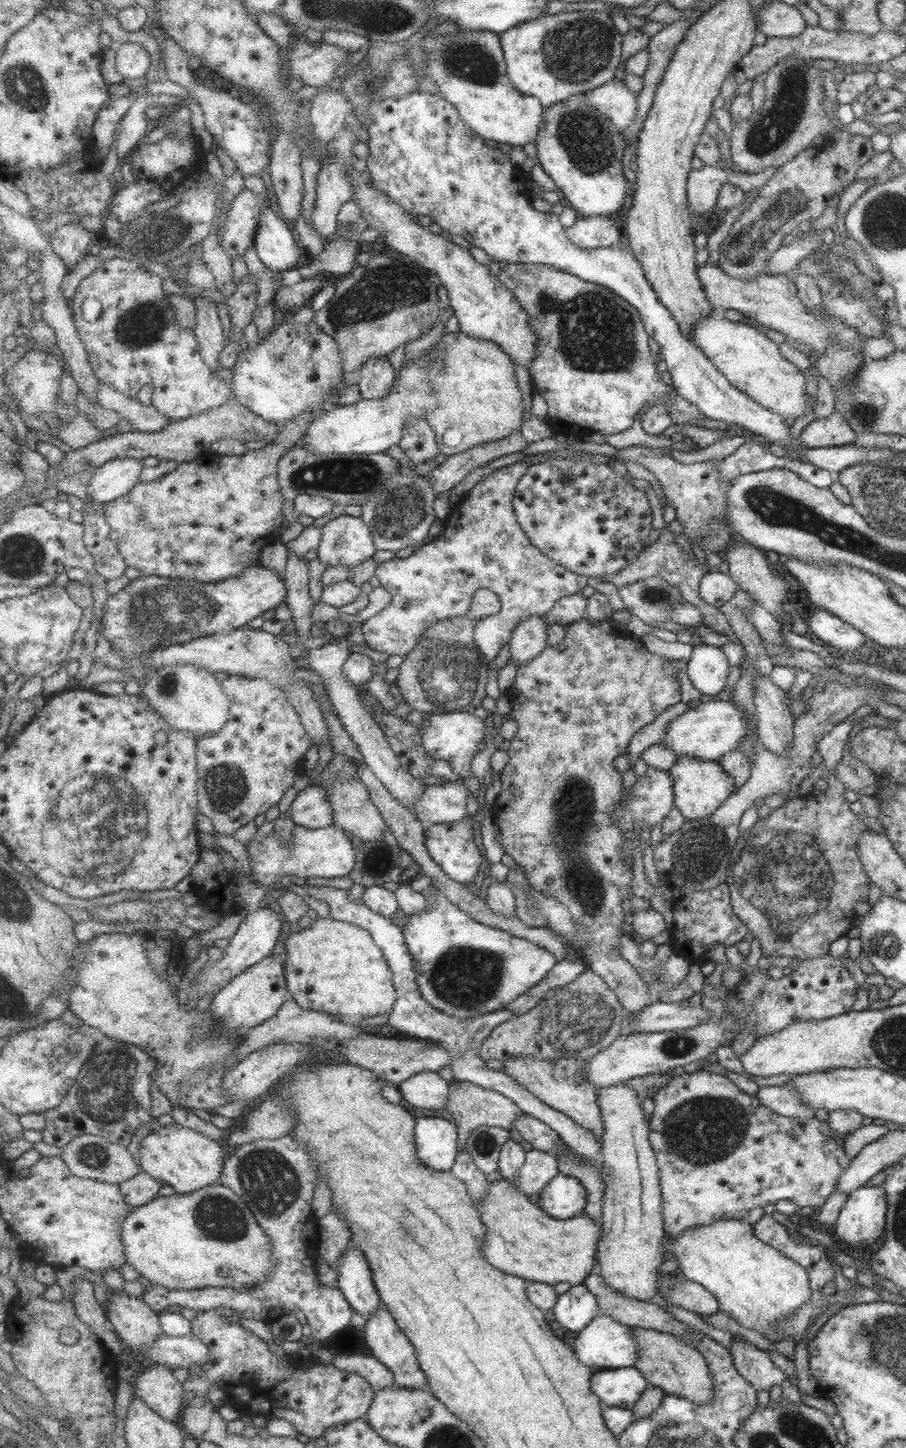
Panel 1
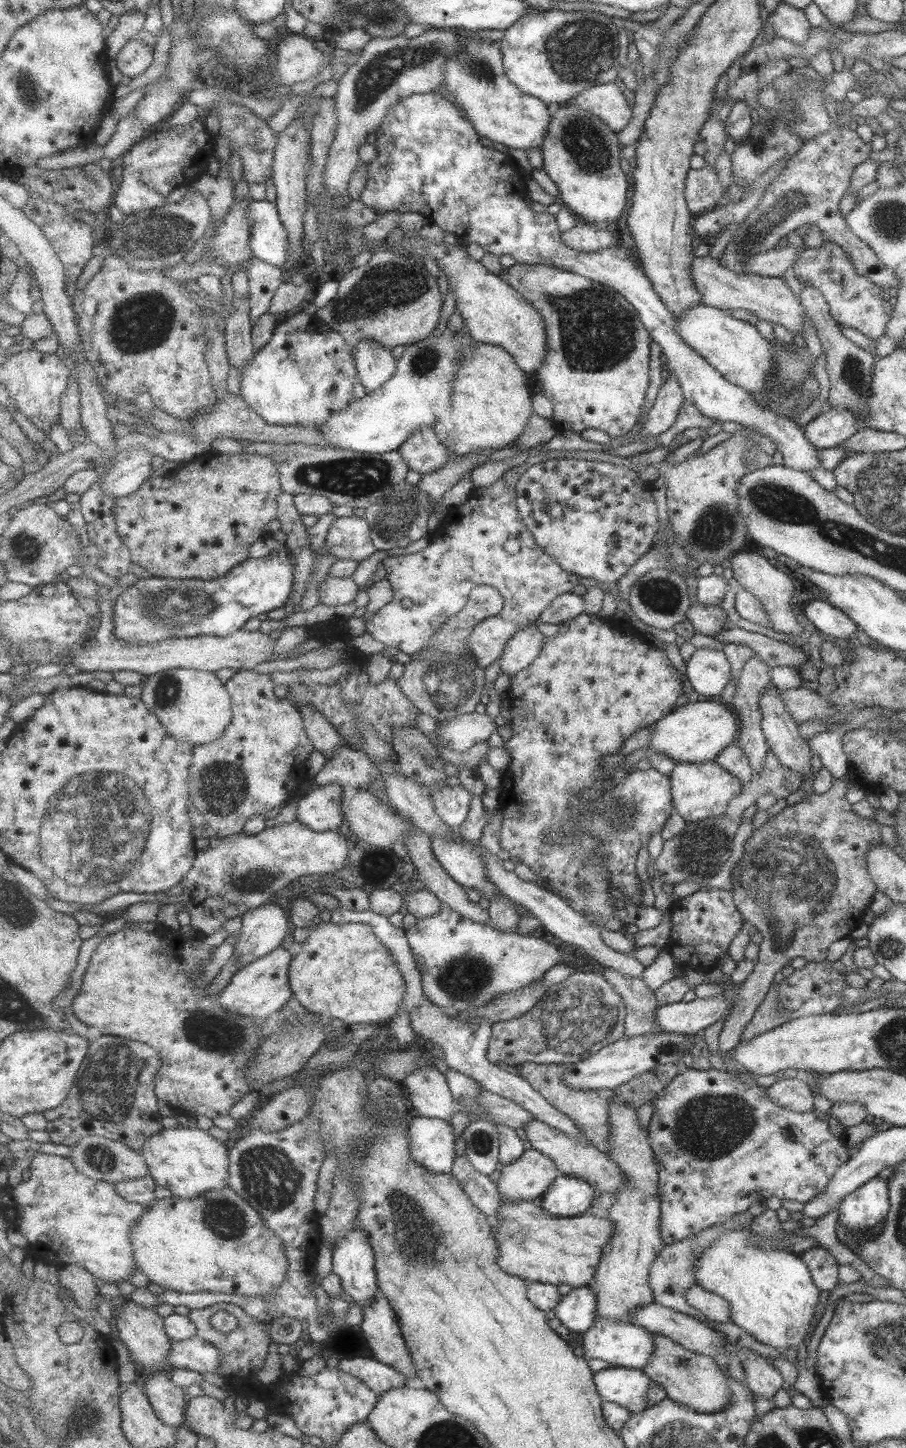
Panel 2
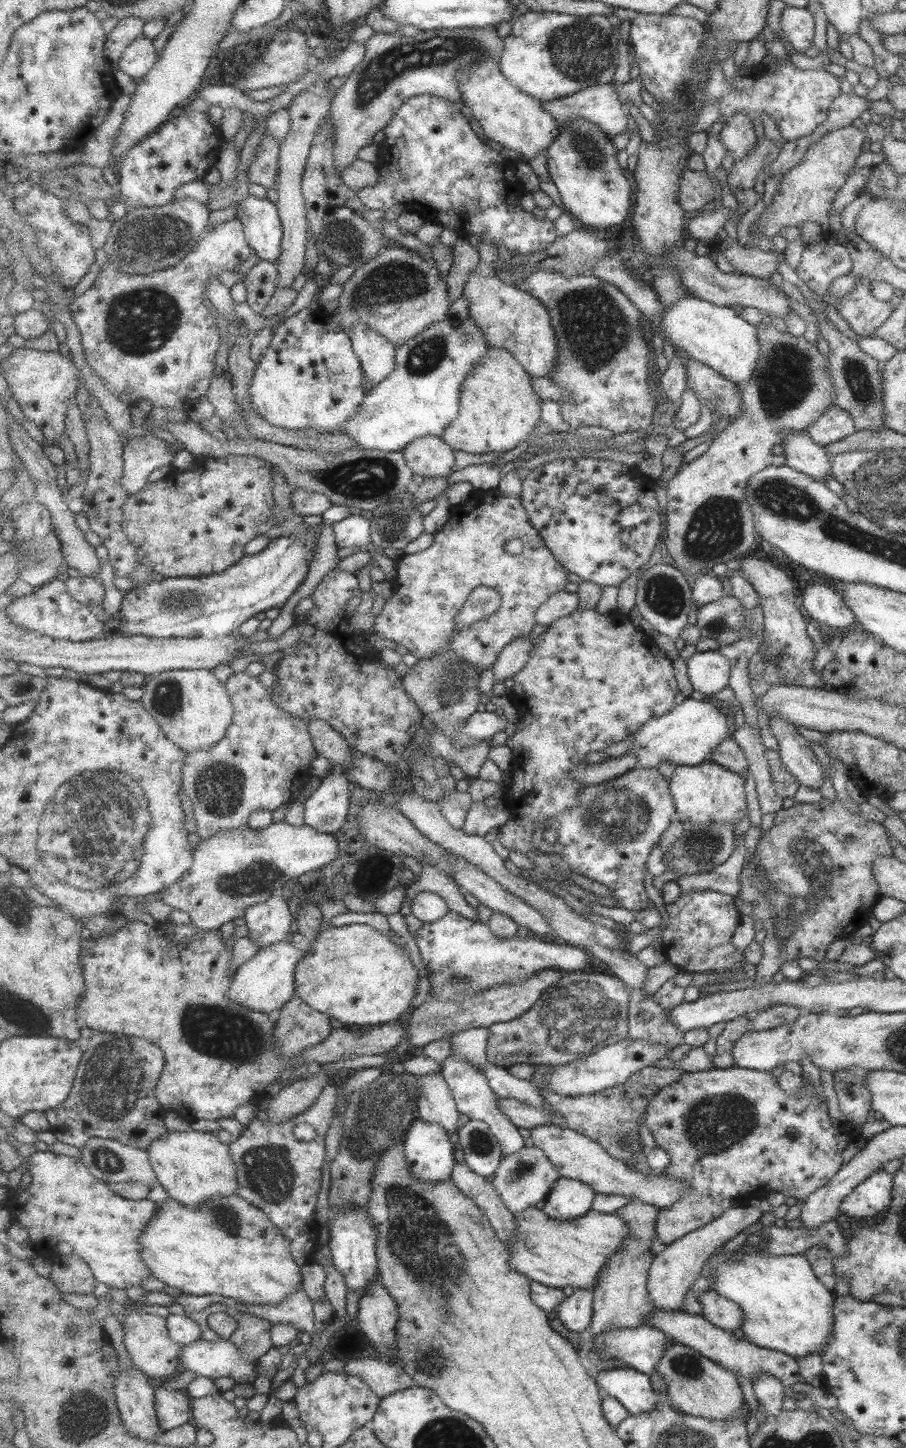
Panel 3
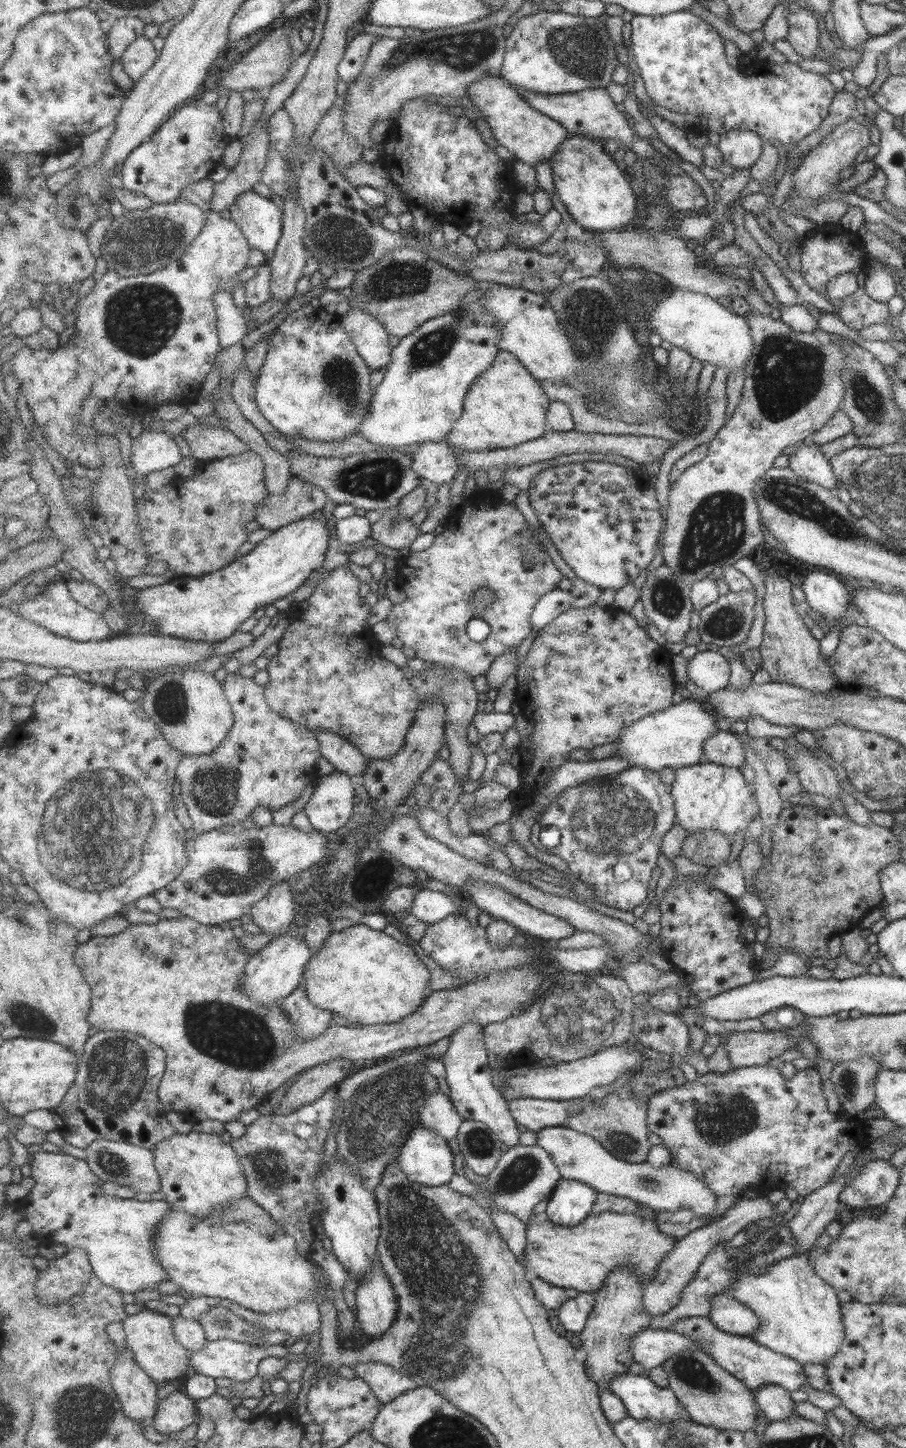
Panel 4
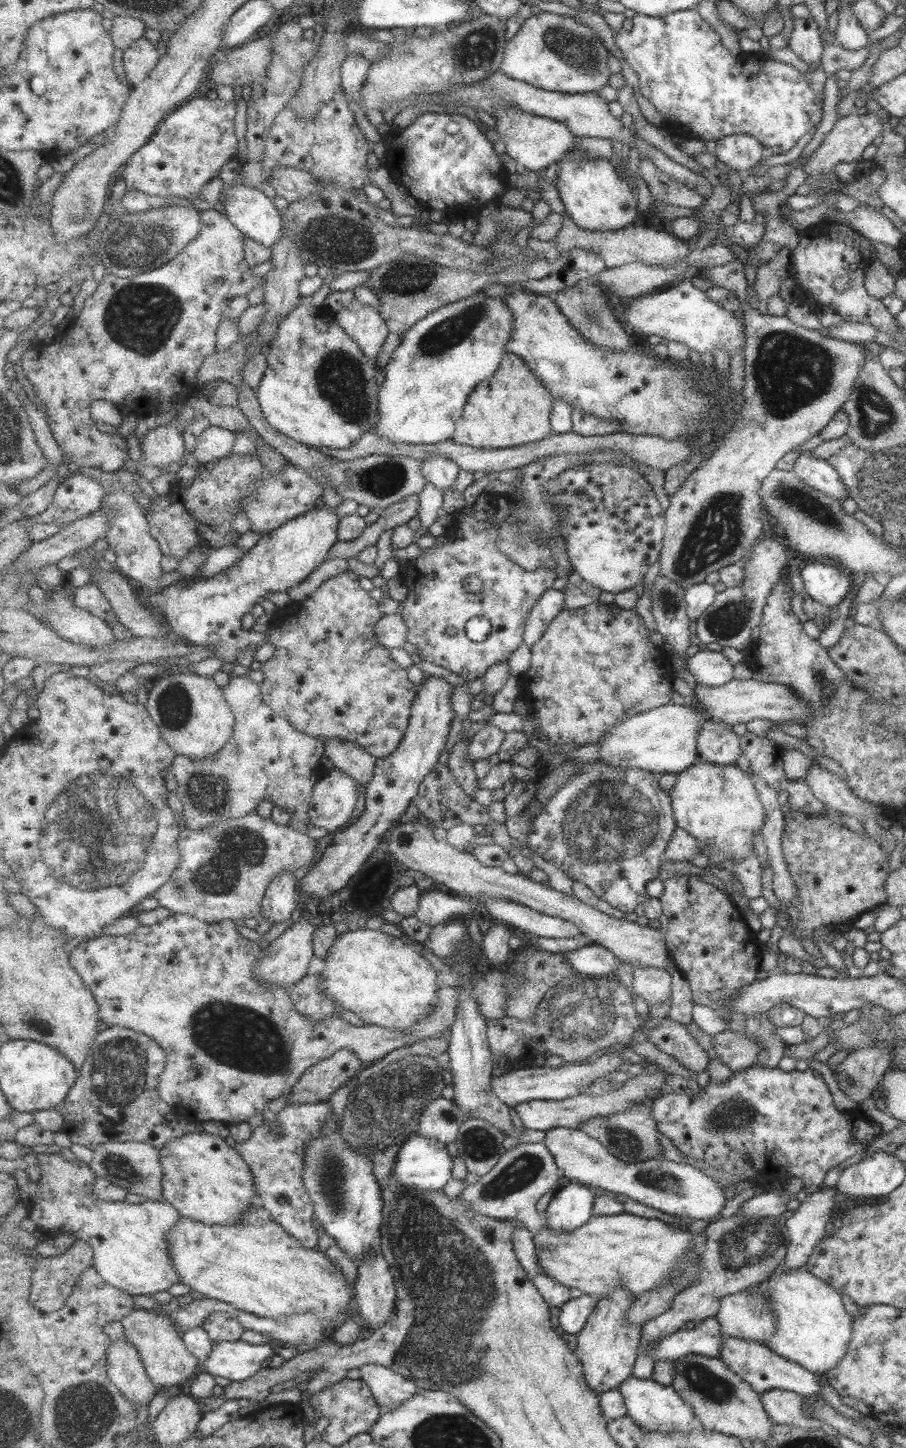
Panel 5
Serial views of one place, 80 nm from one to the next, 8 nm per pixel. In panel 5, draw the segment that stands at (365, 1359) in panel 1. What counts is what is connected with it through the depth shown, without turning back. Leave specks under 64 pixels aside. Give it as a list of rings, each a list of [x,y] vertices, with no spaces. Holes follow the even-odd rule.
[[[377,1364],[363,1366],[360,1369],[360,1375],[385,1413],[403,1406],[405,1402],[421,1392],[411,1379],[385,1366]]]

